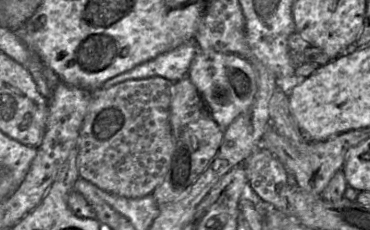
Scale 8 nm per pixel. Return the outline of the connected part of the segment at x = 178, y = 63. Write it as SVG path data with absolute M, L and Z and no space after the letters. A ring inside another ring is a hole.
M195 40L185 42L173 50L108 79L101 88L108 89L126 80L145 79L155 76L164 77L171 82L178 81L187 76L191 62L197 51L198 47Z

